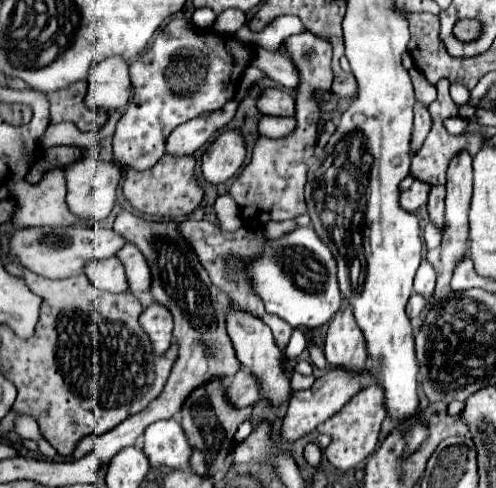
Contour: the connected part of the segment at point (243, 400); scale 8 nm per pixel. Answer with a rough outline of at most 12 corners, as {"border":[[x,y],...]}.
{"border":[[237,371],[225,397],[237,409],[259,401],[257,381]]}

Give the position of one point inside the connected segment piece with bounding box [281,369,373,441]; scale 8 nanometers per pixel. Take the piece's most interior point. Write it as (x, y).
(308, 408)

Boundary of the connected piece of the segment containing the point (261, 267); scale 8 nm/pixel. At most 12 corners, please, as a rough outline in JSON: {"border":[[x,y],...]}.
{"border":[[311,225],[245,263],[265,311],[321,327],[339,311],[337,261]]}

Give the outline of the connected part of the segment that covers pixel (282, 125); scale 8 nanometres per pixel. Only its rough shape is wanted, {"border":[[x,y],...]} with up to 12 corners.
{"border":[[295,117],[259,119],[259,133],[271,139],[289,135]]}

